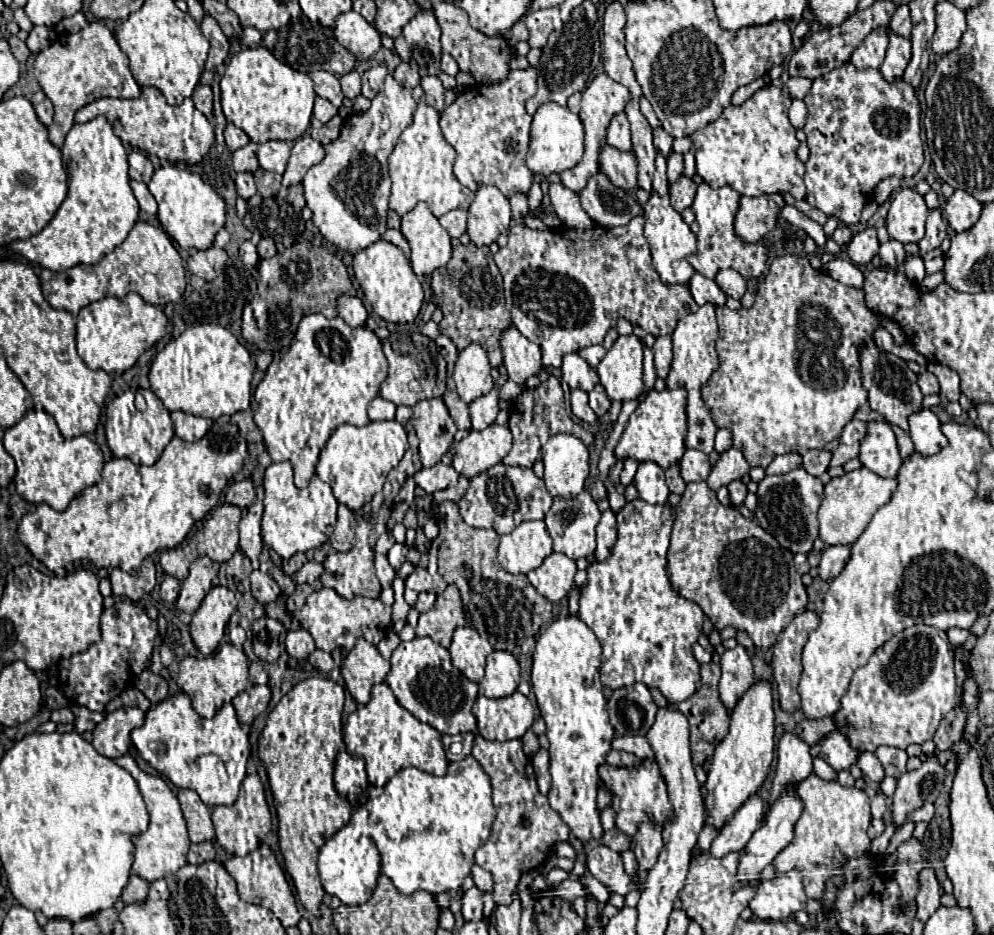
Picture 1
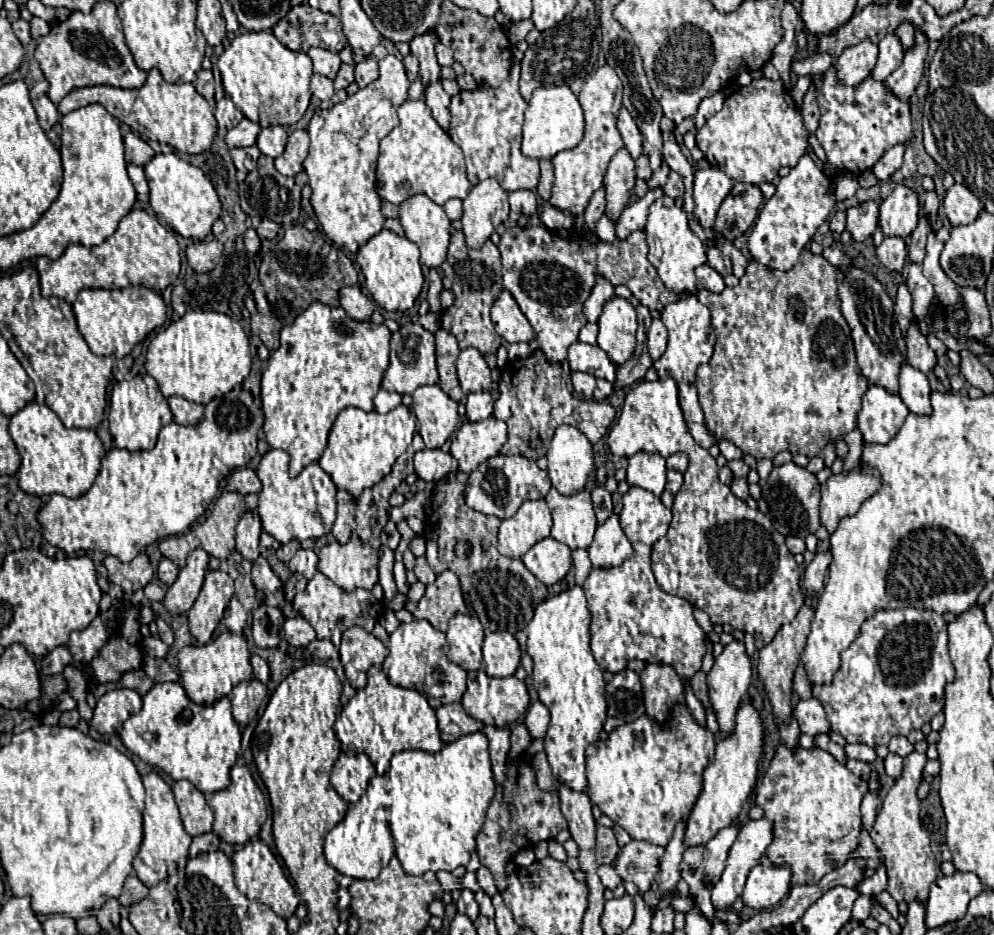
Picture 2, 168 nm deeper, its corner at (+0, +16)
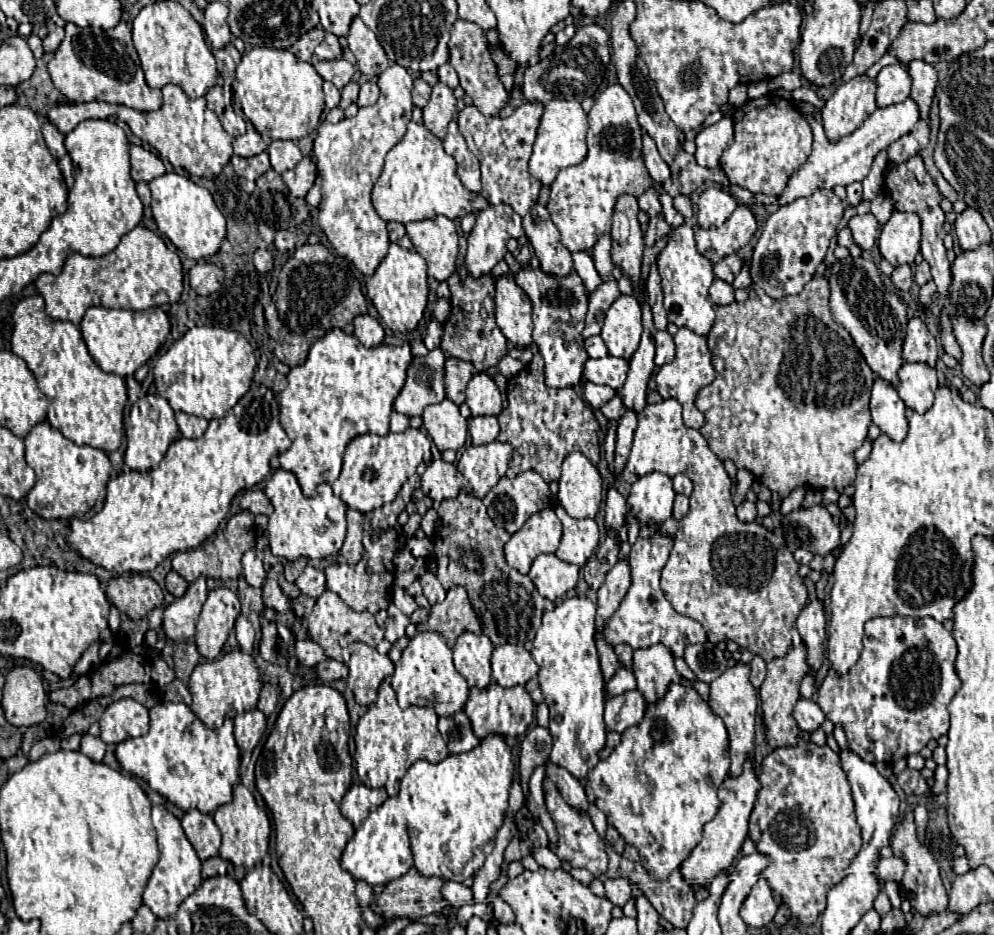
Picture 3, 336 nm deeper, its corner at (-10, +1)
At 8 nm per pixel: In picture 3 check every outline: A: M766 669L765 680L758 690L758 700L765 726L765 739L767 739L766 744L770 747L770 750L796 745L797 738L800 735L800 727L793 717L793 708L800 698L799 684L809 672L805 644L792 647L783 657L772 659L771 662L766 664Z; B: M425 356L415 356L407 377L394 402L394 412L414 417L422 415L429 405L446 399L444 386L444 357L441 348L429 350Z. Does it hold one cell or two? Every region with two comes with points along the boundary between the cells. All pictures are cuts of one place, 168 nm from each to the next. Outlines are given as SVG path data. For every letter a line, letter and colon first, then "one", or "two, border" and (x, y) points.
A: one
B: one

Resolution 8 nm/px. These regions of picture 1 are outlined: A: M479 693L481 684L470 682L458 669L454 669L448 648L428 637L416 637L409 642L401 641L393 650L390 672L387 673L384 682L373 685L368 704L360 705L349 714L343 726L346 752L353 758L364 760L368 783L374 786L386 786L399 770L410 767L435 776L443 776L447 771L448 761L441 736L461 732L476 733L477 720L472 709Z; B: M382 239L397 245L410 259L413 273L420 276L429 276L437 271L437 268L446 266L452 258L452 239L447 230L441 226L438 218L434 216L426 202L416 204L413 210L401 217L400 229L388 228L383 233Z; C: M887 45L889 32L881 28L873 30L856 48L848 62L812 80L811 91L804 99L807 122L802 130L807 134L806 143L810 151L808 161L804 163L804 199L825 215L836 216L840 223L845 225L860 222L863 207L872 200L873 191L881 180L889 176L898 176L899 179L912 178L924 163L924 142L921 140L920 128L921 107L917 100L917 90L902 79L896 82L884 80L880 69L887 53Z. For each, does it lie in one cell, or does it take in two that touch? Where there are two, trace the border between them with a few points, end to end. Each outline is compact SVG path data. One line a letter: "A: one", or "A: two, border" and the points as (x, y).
A: two, border (384, 682), (388, 685), (394, 697), (405, 708), (418, 719), (434, 727), (441, 734)
B: two, border (400, 229), (400, 233), (409, 246), (410, 258)
C: two, border (848, 62), (861, 70), (867, 67), (879, 69)

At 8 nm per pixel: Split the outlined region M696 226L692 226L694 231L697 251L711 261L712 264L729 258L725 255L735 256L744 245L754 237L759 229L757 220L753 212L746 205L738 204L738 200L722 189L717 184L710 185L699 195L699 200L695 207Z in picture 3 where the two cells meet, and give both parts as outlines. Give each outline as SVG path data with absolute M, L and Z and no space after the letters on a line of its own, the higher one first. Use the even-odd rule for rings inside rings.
M717 184L710 185L696 203L696 224L703 229L720 227L738 206L738 200Z
M738 204L720 227L703 229L696 225L692 229L697 251L714 264L729 258L725 255L735 256L754 237L759 226L753 212L746 205Z

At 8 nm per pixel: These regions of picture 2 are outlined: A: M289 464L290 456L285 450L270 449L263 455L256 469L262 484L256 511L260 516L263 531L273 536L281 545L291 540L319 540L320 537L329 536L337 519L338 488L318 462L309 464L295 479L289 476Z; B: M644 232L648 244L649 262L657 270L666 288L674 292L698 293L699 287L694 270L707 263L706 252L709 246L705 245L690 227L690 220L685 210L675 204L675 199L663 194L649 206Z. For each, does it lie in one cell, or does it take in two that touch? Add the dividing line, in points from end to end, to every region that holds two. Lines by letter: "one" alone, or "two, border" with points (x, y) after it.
A: one
B: one

